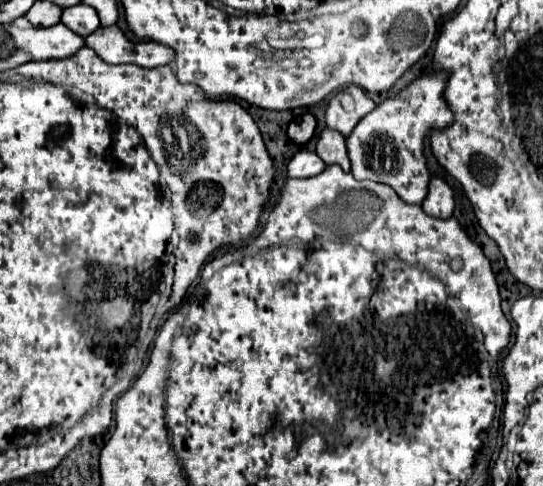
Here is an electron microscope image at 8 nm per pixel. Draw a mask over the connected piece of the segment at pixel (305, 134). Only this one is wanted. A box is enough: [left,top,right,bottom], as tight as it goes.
[287,115,317,143]

